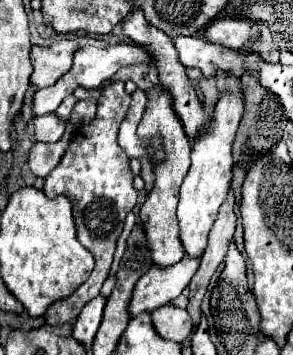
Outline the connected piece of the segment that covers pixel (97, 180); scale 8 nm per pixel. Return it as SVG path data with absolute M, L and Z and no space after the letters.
M123 81L103 85L101 95L97 99L95 119L77 129L75 137L65 149L65 155L61 157L61 163L45 179L45 195L67 195L73 203L73 217L79 241L95 255L95 269L91 271L89 279L73 293L73 297L57 301L53 303L53 307L49 307L49 311L45 311L45 321L49 325L61 325L67 321L75 323L79 309L89 299L93 299L93 295L99 295L101 285L111 271L115 243L123 231L125 217L137 203L137 191L133 187L133 173L129 165L131 159L117 143L117 131L127 115L129 101L131 95L125 91Z

